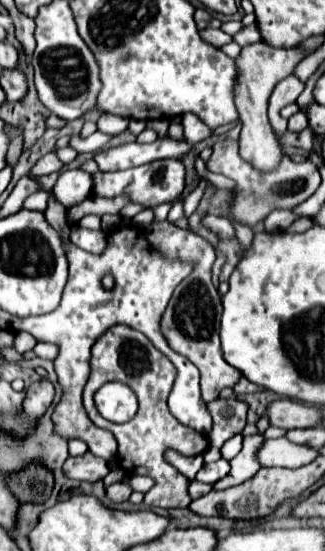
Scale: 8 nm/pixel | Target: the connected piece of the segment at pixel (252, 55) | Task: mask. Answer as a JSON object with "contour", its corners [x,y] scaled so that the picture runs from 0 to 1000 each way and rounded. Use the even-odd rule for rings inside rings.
{"contour":[[[791,76],[772,83],[754,83],[735,102],[723,105],[723,116],[735,123],[735,134],[723,142],[723,192],[742,218],[742,247],[735,247],[735,272],[754,290],[766,290],[785,305],[803,309],[840,309],[865,290],[865,269],[840,247],[840,232],[822,218],[822,185],[852,149],[865,149],[877,138],[889,138],[908,120],[945,102],[932,87],[834,87],[815,76]]]}

